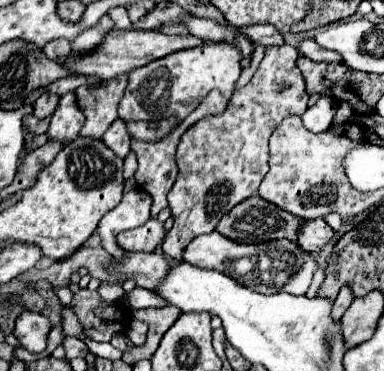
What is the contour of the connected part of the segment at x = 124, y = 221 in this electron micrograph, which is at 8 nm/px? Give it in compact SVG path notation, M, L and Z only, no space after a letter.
M133 189L125 193L121 203L99 221L97 231L101 237L101 245L113 255L115 261L125 259L125 253L115 245L115 235L143 225L149 219L149 207L151 207L151 197L143 193L143 189Z

